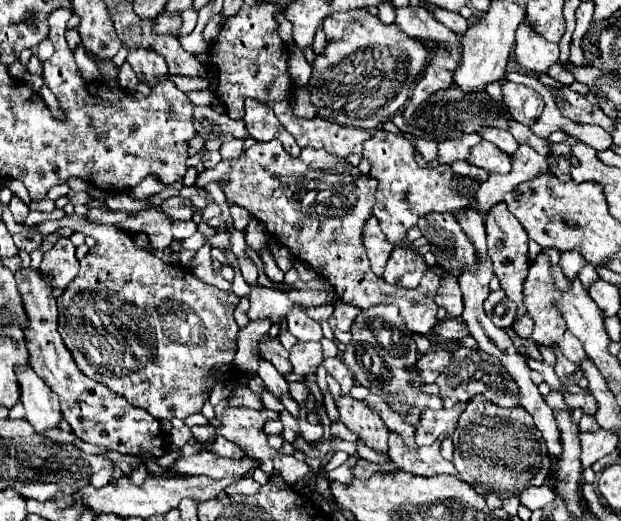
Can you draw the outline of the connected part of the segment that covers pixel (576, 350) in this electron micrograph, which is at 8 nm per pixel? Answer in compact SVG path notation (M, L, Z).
M555 247L541 249L541 253L537 255L535 263L531 265L529 275L525 279L525 285L523 285L525 307L527 307L527 315L533 317L533 321L535 321L535 329L533 329L531 339L535 343L541 343L547 347L553 347L553 343L557 343L561 347L563 355L569 361L573 361L575 365L579 365L587 357L587 353L583 349L583 343L569 331L567 323L563 323L563 315L559 315L559 309L555 307L555 303L559 303L559 295L563 295L563 293L555 291L555 287L551 287L551 263L559 263L561 255L563 255L563 251L555 251Z

